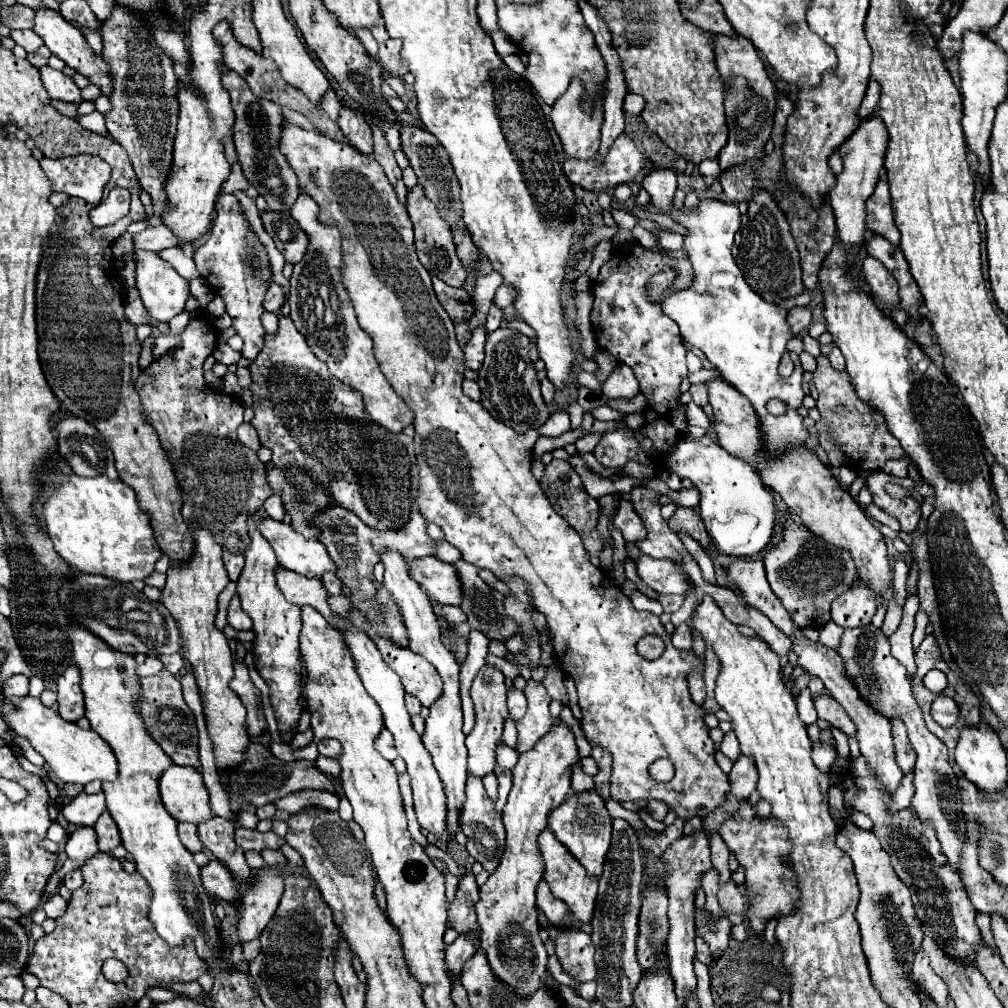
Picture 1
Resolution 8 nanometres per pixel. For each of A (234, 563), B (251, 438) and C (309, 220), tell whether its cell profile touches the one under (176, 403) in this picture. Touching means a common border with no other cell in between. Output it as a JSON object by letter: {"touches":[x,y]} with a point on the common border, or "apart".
{"A":{"touches":[233,551]},"B":{"touches":[241,441]},"C":"apart"}

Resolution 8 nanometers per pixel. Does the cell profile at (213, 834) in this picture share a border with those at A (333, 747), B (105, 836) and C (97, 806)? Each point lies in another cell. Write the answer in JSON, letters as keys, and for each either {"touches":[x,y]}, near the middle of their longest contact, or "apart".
{"A":"apart","B":"apart","C":"apart"}

